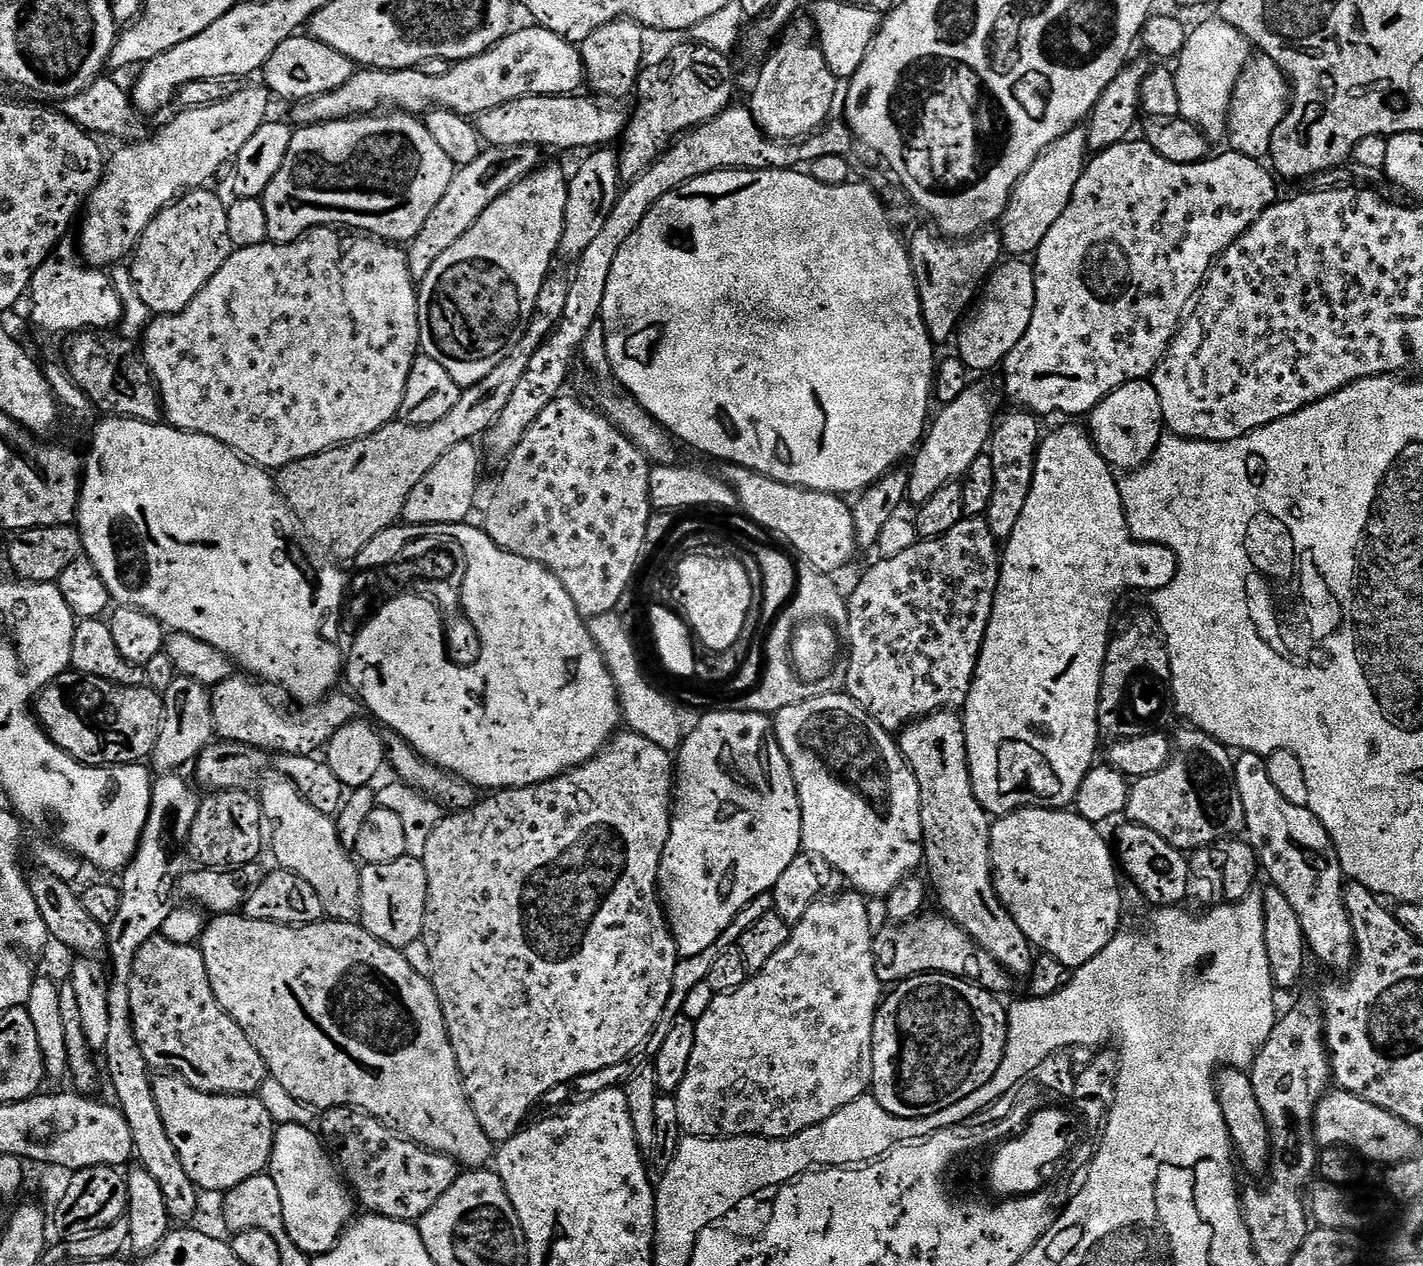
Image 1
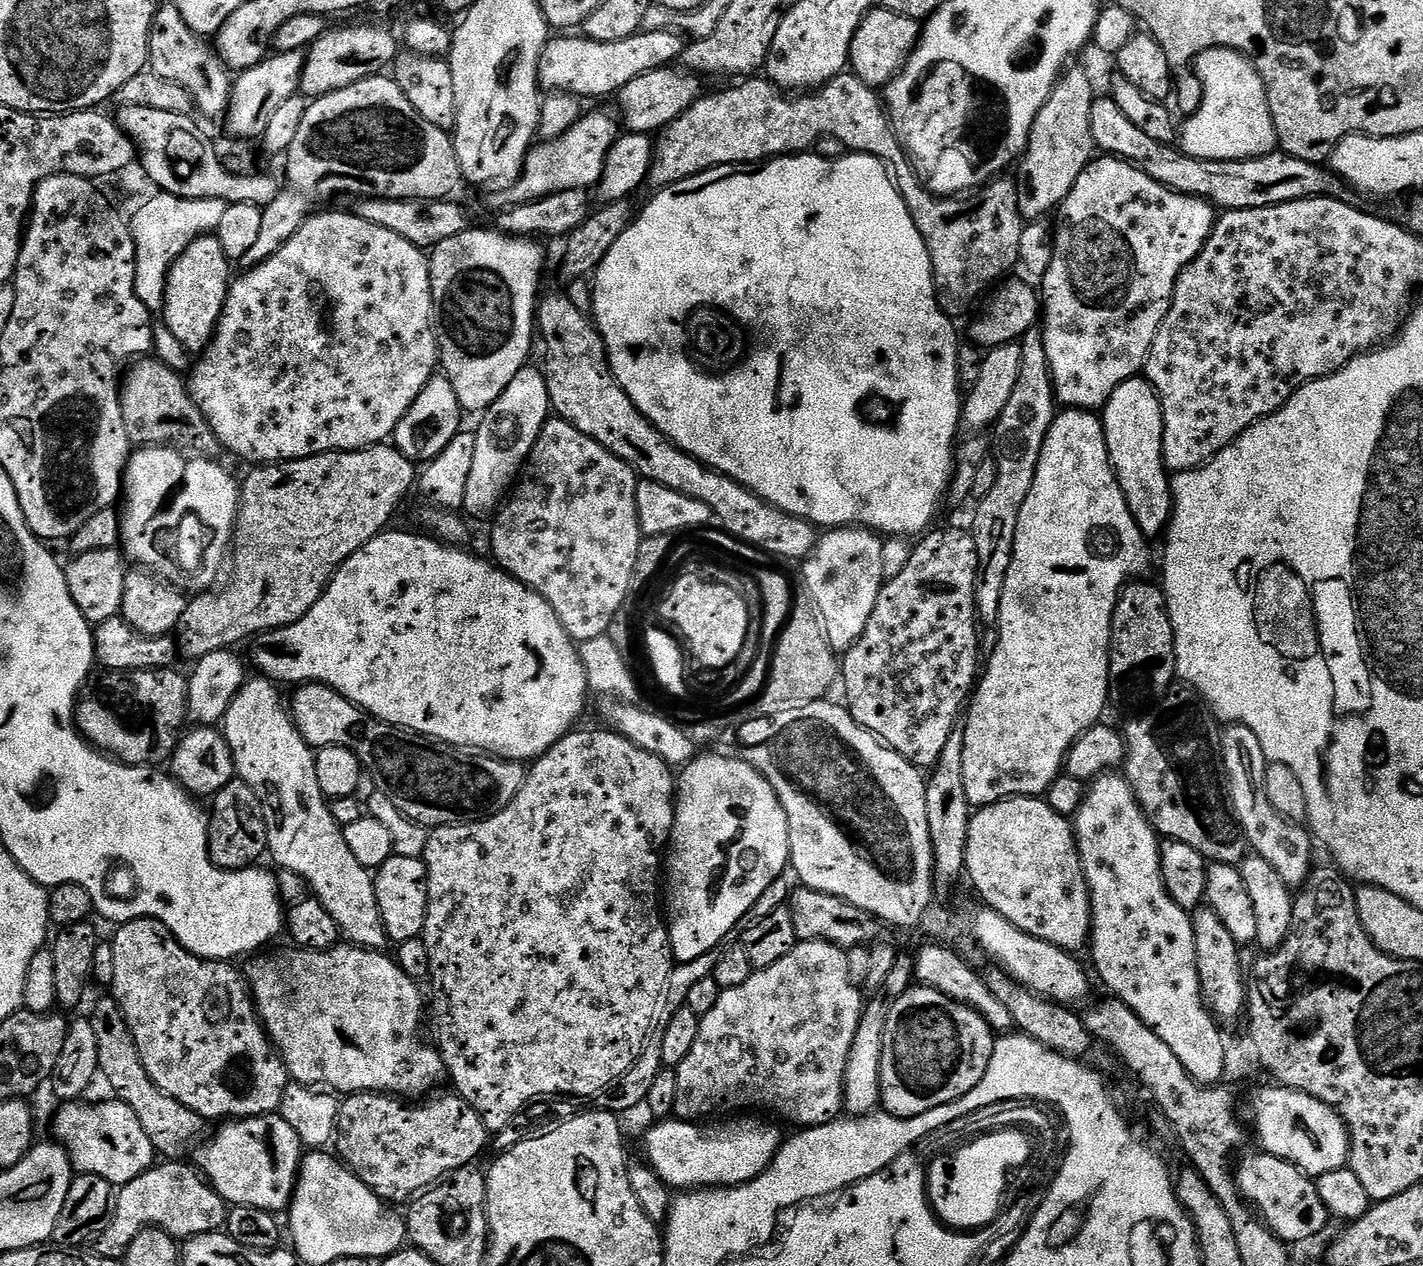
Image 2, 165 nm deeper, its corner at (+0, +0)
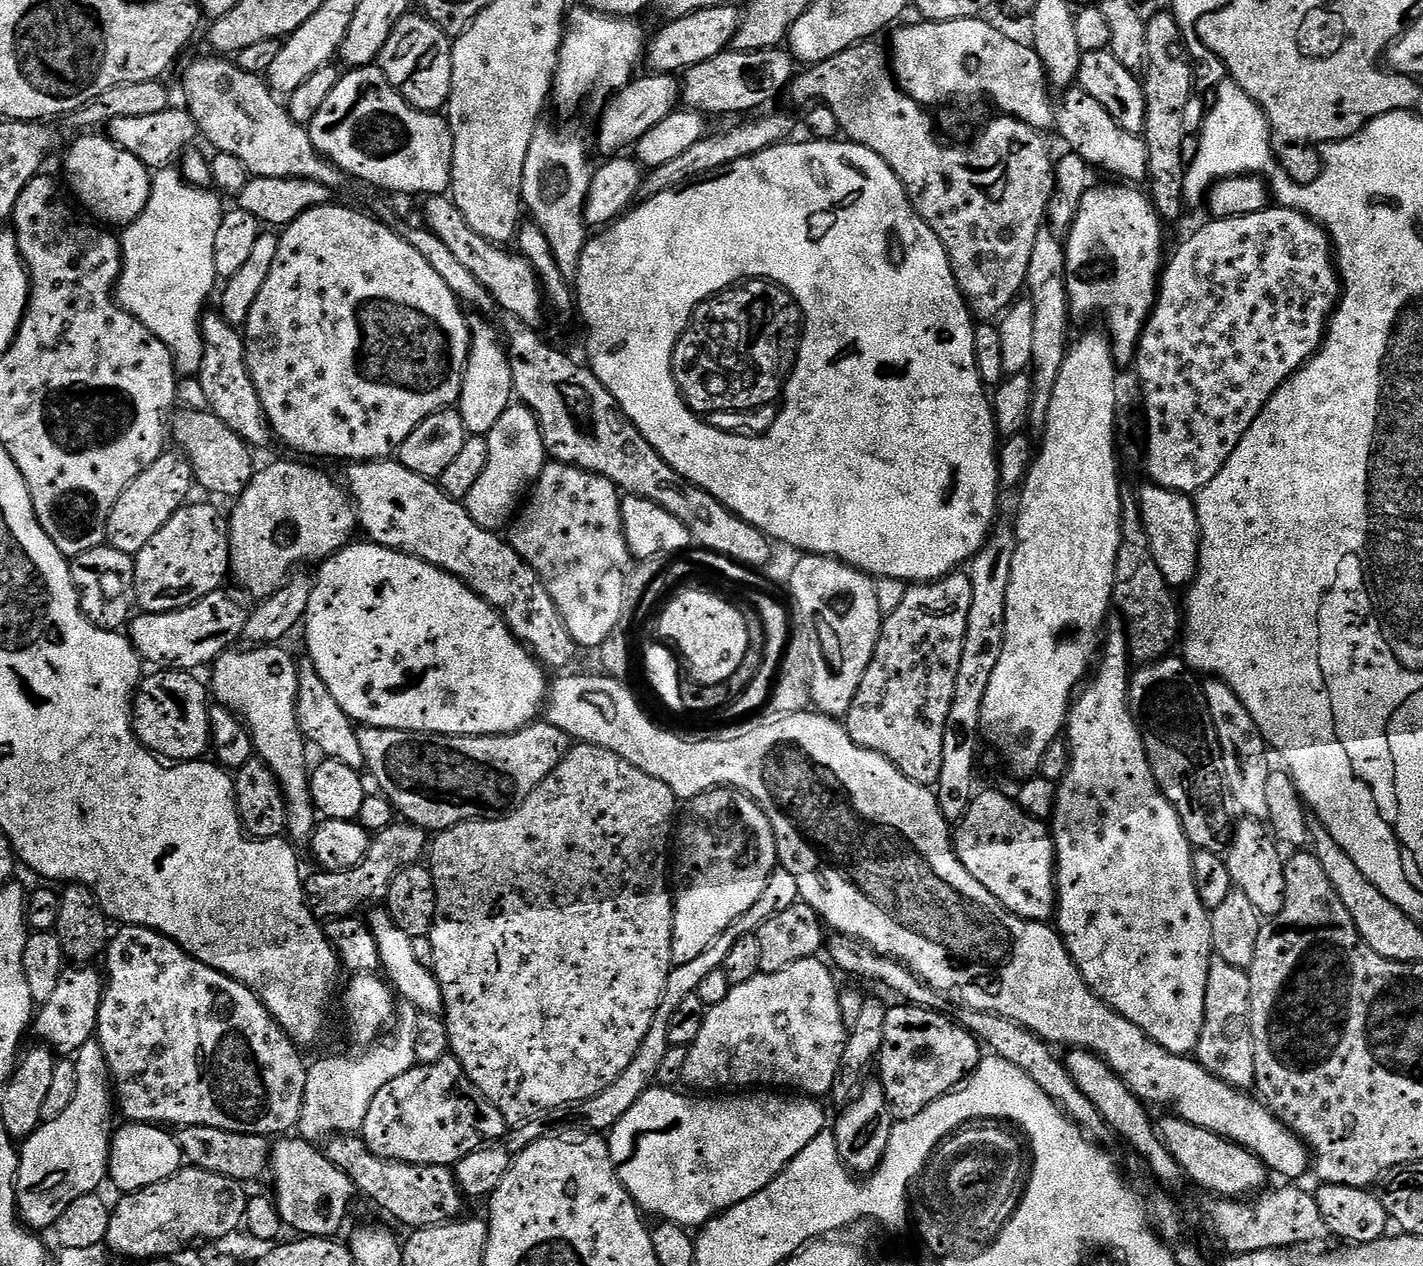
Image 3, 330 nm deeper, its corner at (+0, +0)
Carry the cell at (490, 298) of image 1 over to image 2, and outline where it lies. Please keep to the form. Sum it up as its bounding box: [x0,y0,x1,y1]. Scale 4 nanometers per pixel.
[428,226,544,414]

